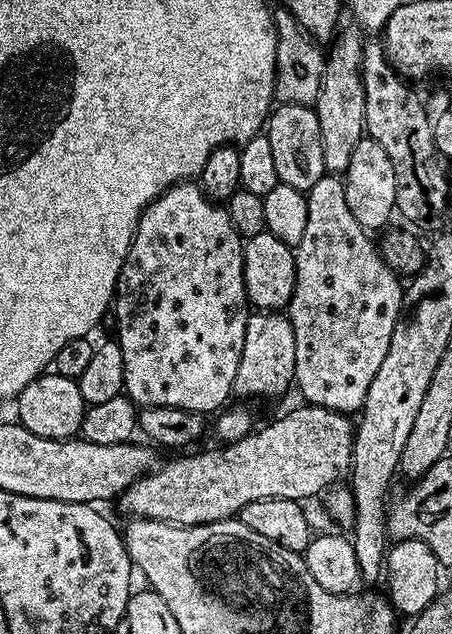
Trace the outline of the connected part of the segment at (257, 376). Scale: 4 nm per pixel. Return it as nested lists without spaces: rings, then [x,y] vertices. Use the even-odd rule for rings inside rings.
[[[261,310],[248,314],[245,345],[241,349],[241,361],[237,365],[234,394],[244,395],[247,399],[275,399],[287,390],[292,390],[296,357],[297,345],[293,337],[293,325],[286,314]]]

